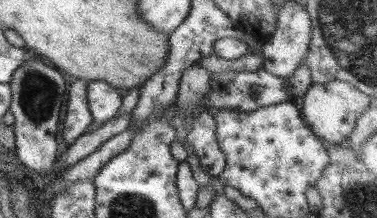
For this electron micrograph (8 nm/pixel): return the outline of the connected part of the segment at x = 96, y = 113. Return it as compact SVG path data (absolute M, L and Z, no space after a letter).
M101 81L86 83L86 99L93 124L96 126L113 118L122 101L118 89Z

